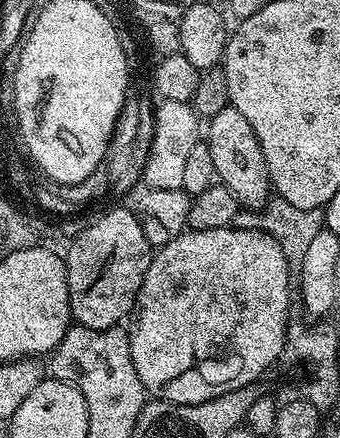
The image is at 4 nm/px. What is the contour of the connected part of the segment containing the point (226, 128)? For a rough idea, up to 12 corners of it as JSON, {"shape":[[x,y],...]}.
{"shape":[[227,104],[206,122],[216,178],[240,206],[273,193],[249,119]]}

